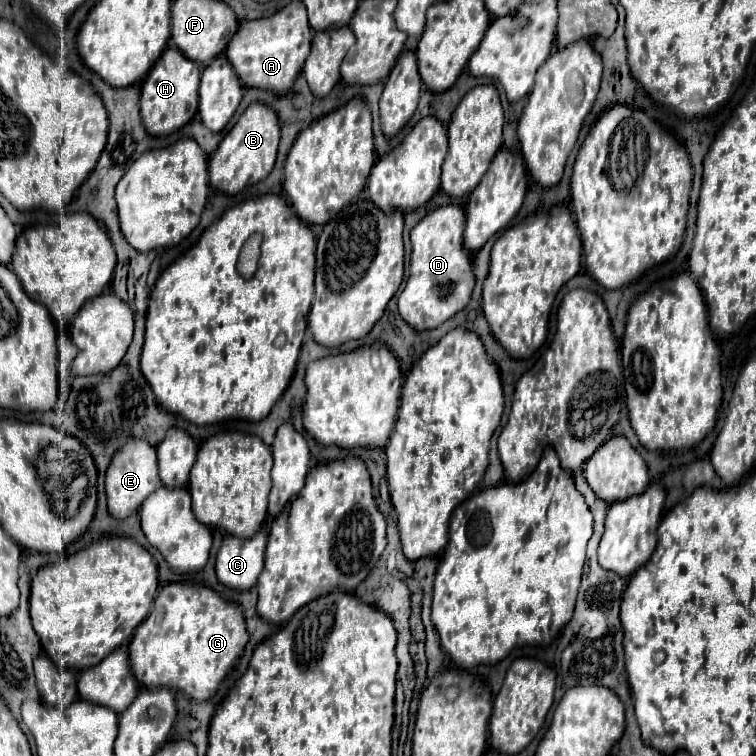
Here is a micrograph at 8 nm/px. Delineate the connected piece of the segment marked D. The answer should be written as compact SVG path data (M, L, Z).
M449 204L429 212L411 230L411 266L407 286L399 296L399 314L415 330L429 330L443 324L469 304L475 288L473 256L463 246L465 210Z

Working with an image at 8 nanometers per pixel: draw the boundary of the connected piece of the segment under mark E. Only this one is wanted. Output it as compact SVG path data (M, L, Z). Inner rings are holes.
M129 438L121 450L113 456L113 462L109 462L107 478L105 478L105 490L107 490L107 504L109 504L109 514L113 518L127 518L135 510L141 508L143 500L155 492L161 486L159 480L159 470L157 470L157 454L155 448L149 446L143 438Z

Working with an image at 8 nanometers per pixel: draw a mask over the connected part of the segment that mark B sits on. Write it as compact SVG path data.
M263 102L249 104L245 112L239 116L239 120L235 122L235 126L227 132L219 148L209 156L211 184L225 194L237 194L245 186L263 180L275 164L279 140L281 140L281 124L277 112Z

